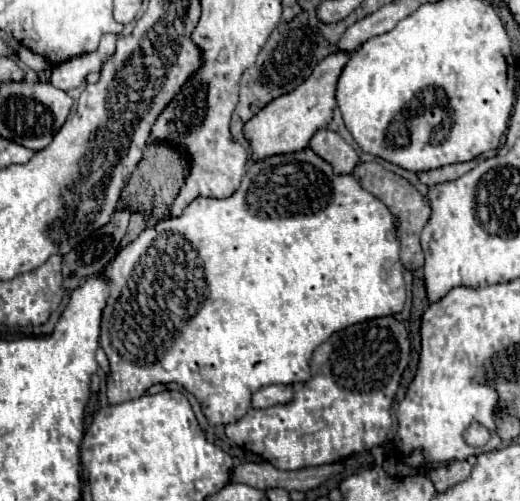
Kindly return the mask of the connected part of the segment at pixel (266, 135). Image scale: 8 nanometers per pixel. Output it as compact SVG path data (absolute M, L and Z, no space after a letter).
M334 52L334 54L326 56L312 70L310 78L306 78L306 82L302 82L302 86L298 86L290 94L284 94L282 98L276 98L266 108L262 108L254 118L250 118L250 122L246 122L244 138L250 144L250 160L252 162L258 162L262 158L270 158L276 154L304 150L308 146L310 138L320 128L326 128L332 122L332 110L336 106L336 100L334 100L336 82L338 82L342 68L348 62L348 58L350 58L348 52Z

